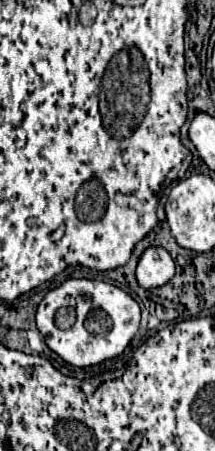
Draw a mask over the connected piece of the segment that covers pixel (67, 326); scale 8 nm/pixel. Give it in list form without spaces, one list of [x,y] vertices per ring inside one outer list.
[[[93,279],[65,281],[63,285],[49,291],[43,297],[41,305],[37,307],[37,329],[45,337],[45,343],[65,363],[73,367],[89,367],[89,365],[97,365],[107,359],[119,357],[125,351],[125,347],[131,343],[135,333],[139,331],[139,321],[141,321],[141,311],[139,311],[137,301],[131,295],[127,295],[123,289],[115,285],[109,285],[105,281],[93,281]]]

